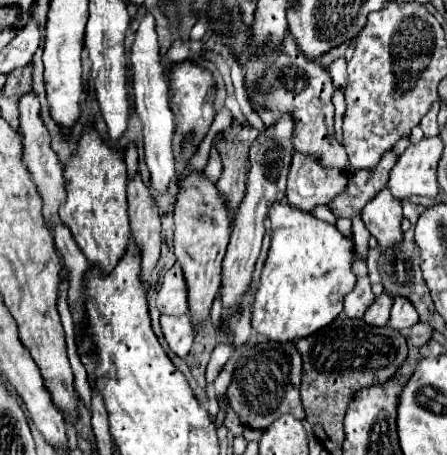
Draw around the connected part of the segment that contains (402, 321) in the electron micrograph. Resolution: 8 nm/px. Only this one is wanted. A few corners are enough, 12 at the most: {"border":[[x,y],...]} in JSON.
{"border":[[394,297],[388,325],[402,331],[418,323],[408,297]]}

